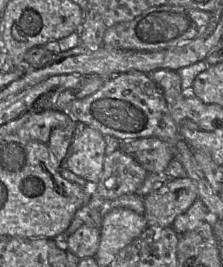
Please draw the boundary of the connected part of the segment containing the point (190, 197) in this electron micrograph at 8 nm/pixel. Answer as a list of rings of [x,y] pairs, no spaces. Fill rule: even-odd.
[[[188,177],[173,178],[144,197],[144,217],[149,227],[170,227],[198,198],[197,187]]]

